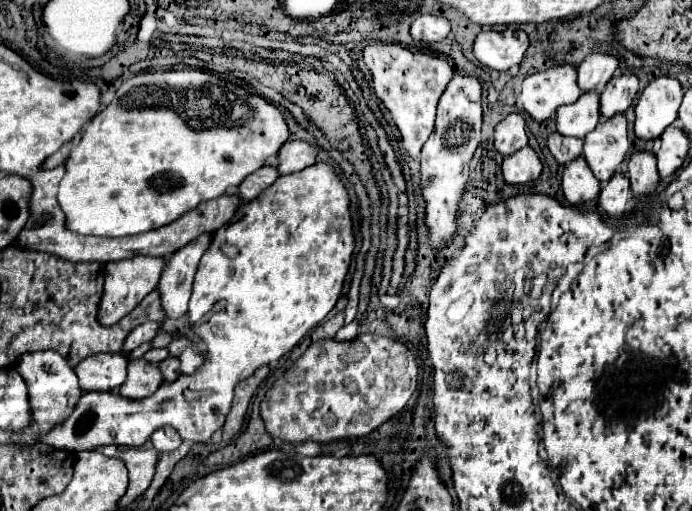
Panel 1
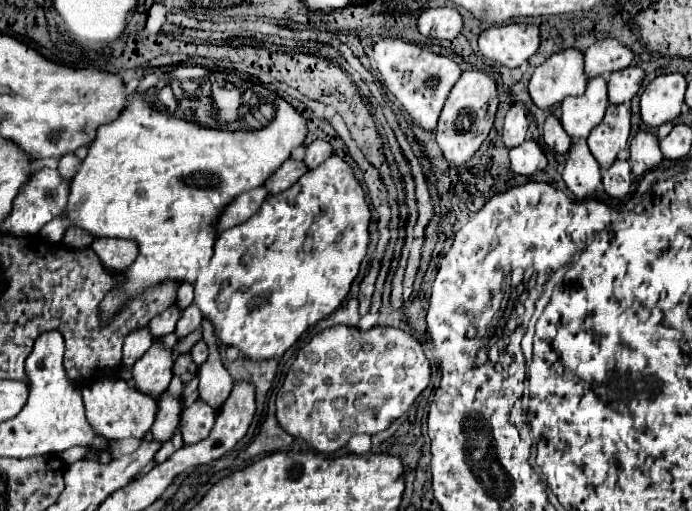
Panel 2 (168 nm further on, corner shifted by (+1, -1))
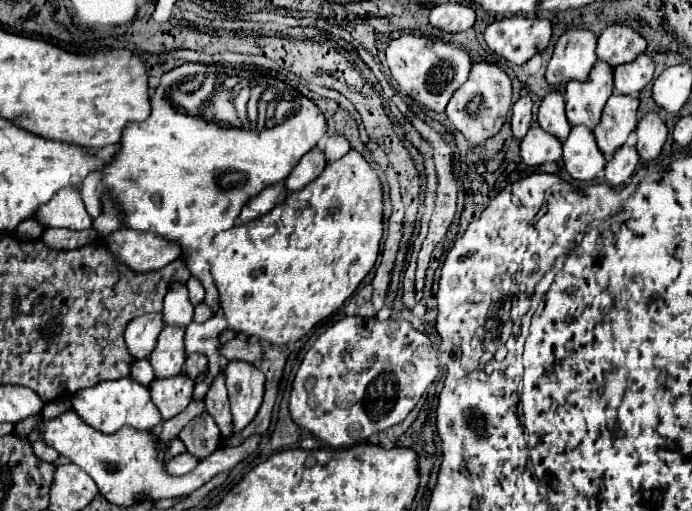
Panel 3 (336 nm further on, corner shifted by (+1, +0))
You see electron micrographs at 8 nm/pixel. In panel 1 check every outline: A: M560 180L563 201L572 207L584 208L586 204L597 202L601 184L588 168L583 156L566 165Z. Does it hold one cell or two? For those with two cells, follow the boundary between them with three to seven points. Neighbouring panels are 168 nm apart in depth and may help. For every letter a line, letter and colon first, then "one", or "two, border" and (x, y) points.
A: one

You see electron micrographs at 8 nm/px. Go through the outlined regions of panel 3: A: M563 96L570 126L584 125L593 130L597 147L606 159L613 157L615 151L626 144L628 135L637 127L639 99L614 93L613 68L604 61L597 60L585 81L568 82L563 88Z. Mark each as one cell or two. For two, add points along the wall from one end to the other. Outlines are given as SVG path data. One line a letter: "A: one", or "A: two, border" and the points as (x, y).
A: two, border (613, 92), (602, 109), (597, 125), (592, 129)

